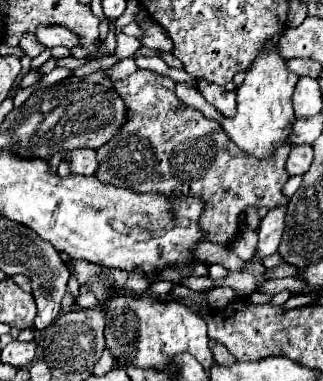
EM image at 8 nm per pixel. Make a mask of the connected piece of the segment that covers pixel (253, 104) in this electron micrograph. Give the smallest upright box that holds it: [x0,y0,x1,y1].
[174,45,298,159]

